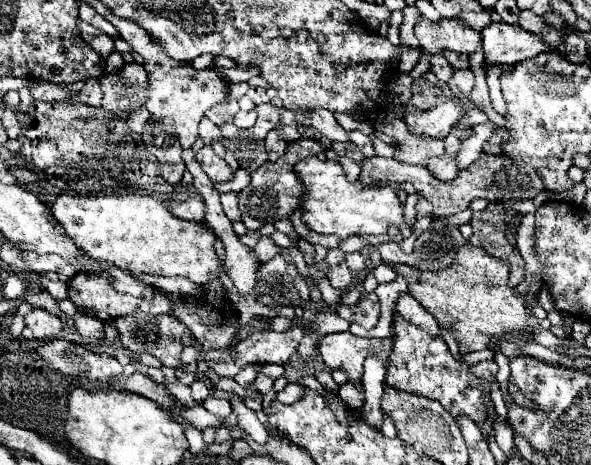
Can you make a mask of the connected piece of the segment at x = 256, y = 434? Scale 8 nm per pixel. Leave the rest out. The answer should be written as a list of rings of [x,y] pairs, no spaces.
[[[231,394],[231,400],[229,400],[229,402],[231,402],[233,412],[237,414],[237,426],[239,426],[241,430],[245,430],[255,442],[265,444],[267,438],[269,438],[269,434],[267,434],[265,426],[259,422],[257,414],[255,414],[253,410],[249,410],[249,408],[243,404],[243,398],[237,396],[237,394]]]

